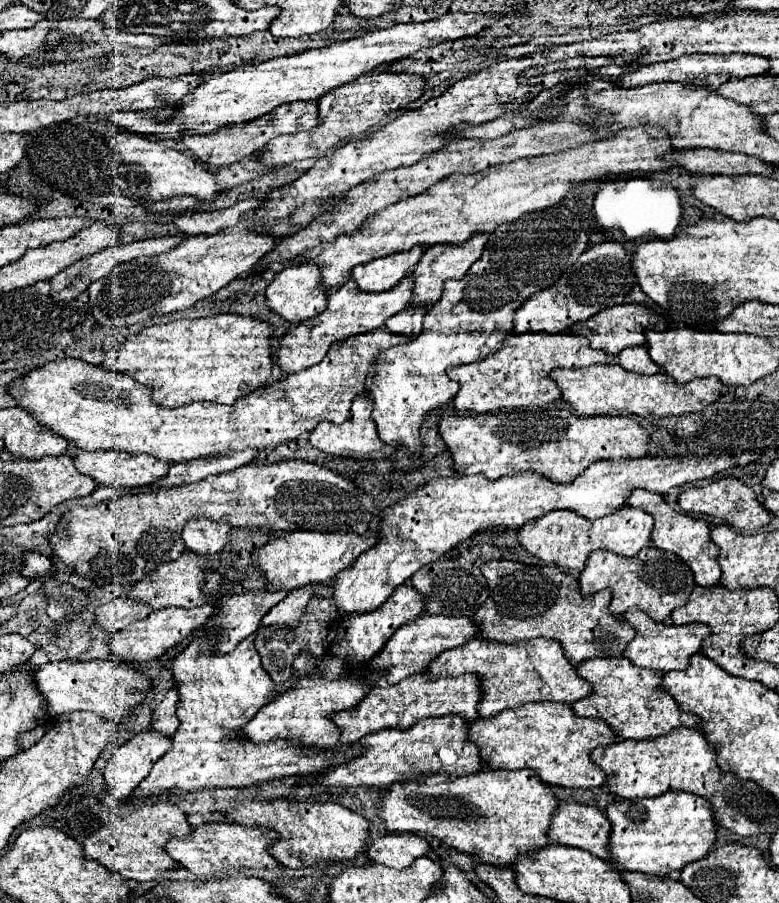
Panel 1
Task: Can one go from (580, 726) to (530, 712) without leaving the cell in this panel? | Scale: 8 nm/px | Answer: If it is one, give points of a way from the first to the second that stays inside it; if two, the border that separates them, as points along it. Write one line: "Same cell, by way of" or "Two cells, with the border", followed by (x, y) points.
Same cell, by way of (578, 727)

